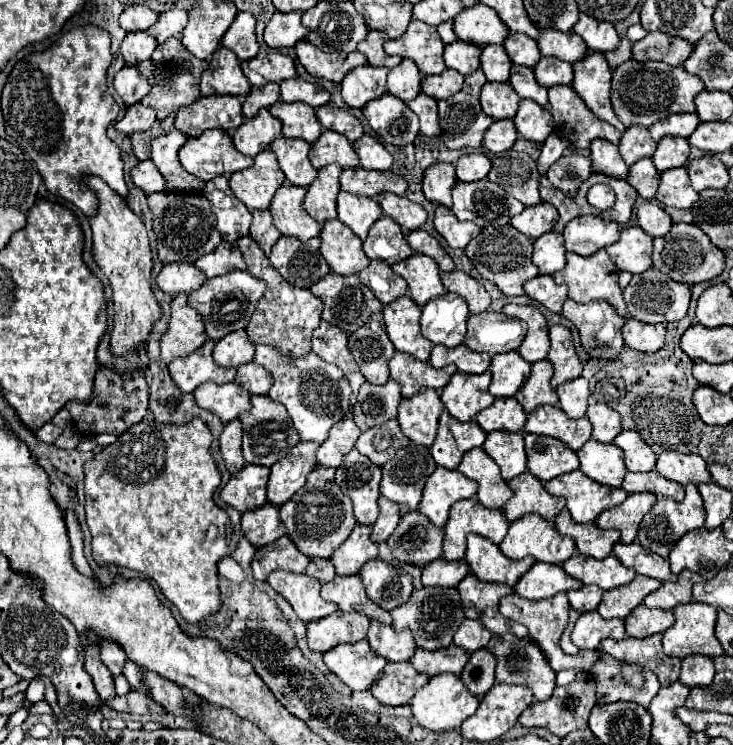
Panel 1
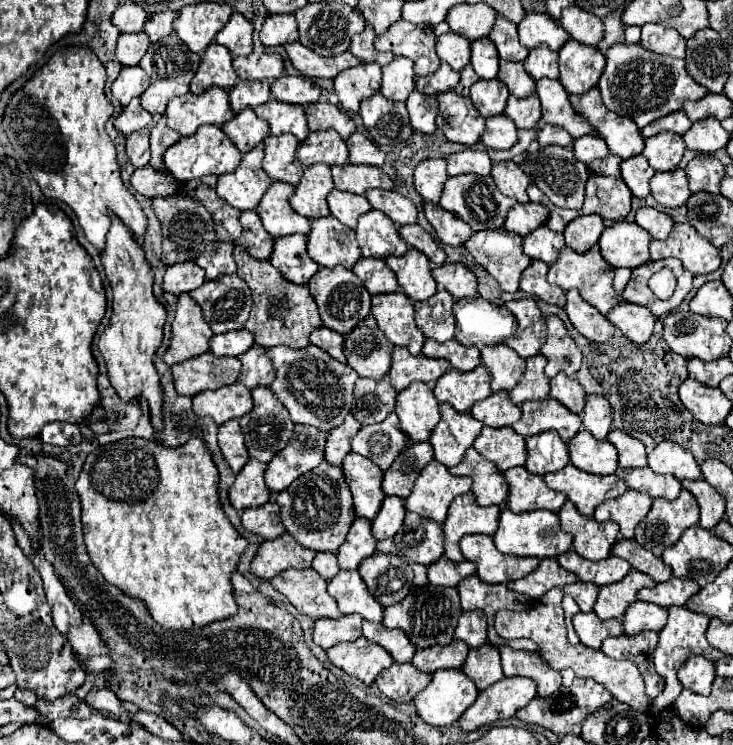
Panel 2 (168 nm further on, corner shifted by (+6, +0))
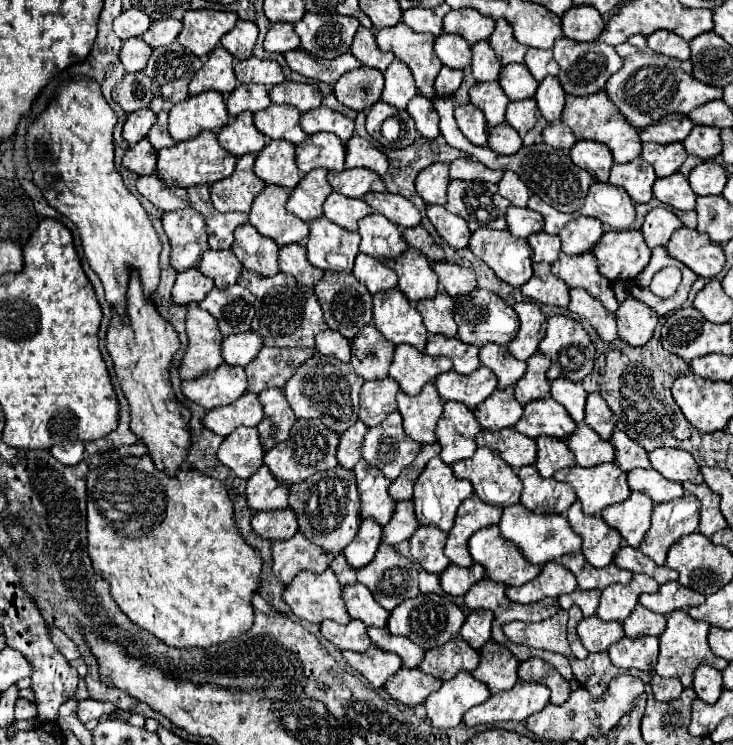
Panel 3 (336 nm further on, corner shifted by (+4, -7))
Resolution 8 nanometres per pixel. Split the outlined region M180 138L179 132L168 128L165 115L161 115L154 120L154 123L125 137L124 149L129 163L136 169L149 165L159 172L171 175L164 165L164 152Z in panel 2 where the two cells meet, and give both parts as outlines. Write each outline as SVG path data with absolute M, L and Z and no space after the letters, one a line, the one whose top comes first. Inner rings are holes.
M165 115L158 116L158 118L154 120L149 136L149 147L151 150L149 166L152 166L152 168L159 172L167 172L168 175L171 175L166 165L164 165L164 152L166 152L170 146L176 144L180 138L181 135L179 132L168 128Z
M153 123L137 130L128 137L125 137L125 153L128 156L129 163L136 169L149 165L151 150L149 147L149 136Z

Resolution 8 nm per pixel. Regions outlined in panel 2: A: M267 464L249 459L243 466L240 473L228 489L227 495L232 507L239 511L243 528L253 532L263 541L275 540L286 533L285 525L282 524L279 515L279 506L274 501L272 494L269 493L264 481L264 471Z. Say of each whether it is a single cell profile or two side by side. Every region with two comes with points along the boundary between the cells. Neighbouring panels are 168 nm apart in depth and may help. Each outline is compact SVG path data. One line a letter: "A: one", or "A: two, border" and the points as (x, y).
A: two, border (272, 498), (260, 505), (246, 507), (239, 511)

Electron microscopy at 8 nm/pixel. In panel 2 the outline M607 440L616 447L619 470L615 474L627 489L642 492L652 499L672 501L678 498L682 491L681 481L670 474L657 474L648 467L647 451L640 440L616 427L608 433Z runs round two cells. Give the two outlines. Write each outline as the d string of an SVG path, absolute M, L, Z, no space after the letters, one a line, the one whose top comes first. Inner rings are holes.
M613 427L613 430L608 433L607 440L616 447L619 467L633 469L647 466L647 451L644 444L637 438Z
M648 465L633 469L619 467L615 474L626 484L627 489L642 492L652 499L676 500L682 491L681 481L670 474L657 474Z

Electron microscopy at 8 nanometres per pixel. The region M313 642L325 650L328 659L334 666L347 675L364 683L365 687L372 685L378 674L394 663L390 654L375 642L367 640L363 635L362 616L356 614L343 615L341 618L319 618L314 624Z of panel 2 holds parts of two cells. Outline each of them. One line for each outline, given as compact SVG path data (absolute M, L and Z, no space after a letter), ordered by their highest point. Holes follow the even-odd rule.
M343 615L341 618L319 618L314 624L313 642L323 650L328 650L341 642L354 642L363 635L362 616Z
M364 635L354 642L336 644L325 652L328 655L327 660L347 675L364 683L365 687L372 685L378 674L394 663L382 646L367 640Z

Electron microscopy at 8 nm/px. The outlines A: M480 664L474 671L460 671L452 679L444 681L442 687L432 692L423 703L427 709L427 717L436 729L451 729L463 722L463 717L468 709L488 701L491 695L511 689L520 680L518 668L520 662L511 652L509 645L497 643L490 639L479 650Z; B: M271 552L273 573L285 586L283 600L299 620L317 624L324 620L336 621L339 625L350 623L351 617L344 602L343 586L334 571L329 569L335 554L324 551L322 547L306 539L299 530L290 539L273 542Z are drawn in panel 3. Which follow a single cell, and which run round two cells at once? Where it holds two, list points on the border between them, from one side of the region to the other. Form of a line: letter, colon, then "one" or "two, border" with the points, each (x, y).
A: two, border (471, 671), (476, 678), (487, 686), (491, 694)
B: two, border (328, 568), (318, 573), (306, 569), (300, 570), (287, 586)

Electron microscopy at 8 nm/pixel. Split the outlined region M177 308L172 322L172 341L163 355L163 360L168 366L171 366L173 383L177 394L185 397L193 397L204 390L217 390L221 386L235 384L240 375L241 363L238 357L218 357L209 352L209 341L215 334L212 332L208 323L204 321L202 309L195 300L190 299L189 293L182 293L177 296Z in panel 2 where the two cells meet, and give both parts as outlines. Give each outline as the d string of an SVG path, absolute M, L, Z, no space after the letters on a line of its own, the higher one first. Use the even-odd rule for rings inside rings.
M182 293L177 296L177 308L172 322L172 341L163 355L163 360L168 366L181 363L194 356L200 356L209 351L209 341L215 334L212 332L208 323L204 321L202 309L195 300L190 299L189 293Z
M209 351L171 366L176 392L185 397L235 384L240 370L238 357L218 357Z

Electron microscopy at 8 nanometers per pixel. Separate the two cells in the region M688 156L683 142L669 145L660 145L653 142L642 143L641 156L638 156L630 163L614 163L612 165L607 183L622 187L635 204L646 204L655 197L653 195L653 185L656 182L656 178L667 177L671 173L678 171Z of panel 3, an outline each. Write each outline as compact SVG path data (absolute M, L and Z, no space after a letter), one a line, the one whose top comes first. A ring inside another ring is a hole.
M647 142L642 143L641 156L647 163L654 166L657 178L662 178L678 171L689 155L683 142L669 145Z
M638 156L630 163L614 163L607 183L622 187L635 204L646 204L655 197L653 185L656 178L654 166Z

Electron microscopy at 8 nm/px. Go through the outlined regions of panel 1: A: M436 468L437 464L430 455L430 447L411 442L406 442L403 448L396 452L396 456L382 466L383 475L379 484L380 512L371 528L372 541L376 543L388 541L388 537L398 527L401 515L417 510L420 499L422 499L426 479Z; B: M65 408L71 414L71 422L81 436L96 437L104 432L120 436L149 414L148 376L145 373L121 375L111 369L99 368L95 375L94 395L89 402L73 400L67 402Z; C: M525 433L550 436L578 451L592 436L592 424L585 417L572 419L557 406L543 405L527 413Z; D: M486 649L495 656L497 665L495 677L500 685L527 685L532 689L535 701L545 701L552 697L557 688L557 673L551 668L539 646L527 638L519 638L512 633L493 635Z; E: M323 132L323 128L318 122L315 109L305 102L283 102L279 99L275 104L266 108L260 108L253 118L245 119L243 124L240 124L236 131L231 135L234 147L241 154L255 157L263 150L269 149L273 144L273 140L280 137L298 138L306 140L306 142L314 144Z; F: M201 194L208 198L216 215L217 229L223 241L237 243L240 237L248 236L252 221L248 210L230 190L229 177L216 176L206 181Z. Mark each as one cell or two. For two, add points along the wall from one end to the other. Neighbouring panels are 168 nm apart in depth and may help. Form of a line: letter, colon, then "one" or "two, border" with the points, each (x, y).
A: two, border (381, 495), (392, 499), (397, 504), (400, 515)
B: one
C: one
D: one
E: two, border (266, 109), (279, 120), (283, 136)
F: one

